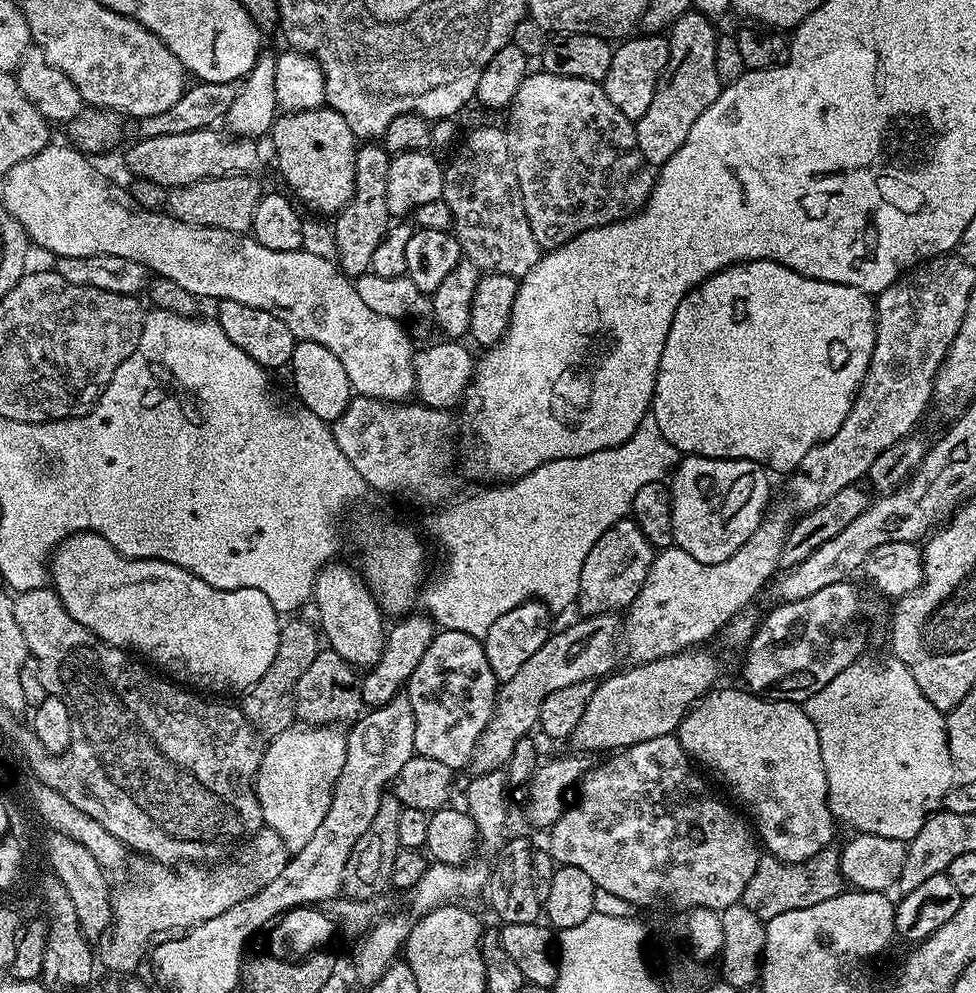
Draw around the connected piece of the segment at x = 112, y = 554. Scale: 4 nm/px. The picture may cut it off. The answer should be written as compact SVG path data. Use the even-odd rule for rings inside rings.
M75 532L73 536L67 536L59 544L50 557L50 584L60 596L62 606L66 606L70 618L74 618L79 624L86 626L86 630L94 633L99 640L104 640L111 648L122 648L129 654L135 654L147 661L149 665L157 664L157 666L152 666L157 669L165 668L165 670L160 669L165 673L177 672L181 676L179 679L185 685L196 690L209 688L212 692L243 694L254 686L254 682L258 682L258 678L262 678L262 674L266 674L266 670L270 670L270 662L274 662L274 654L278 654L282 616L281 613L274 610L274 606L270 606L270 598L266 598L266 594L262 594L262 590L250 590L249 588L239 588L233 592L218 590L214 586L202 582L202 578L190 574L190 570L182 570L182 566L174 566L165 560L134 560L130 556L124 556L117 548L110 546L110 542L106 542L106 538L102 538L97 532Z

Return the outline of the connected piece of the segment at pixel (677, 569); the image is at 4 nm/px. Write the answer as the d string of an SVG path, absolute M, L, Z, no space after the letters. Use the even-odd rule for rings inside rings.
M772 514L765 515L764 519L760 521L760 525L754 530L754 534L750 534L750 538L746 538L746 542L742 542L742 546L738 546L738 550L734 550L734 554L730 554L730 558L726 558L722 562L714 562L707 564L706 562L698 562L698 558L694 558L690 554L686 554L686 550L678 547L662 548L653 555L652 565L650 566L650 574L646 574L646 582L642 582L642 590L638 590L638 594L634 598L634 602L628 605L626 615L622 620L622 644L628 647L628 652L633 657L631 658L635 663L645 664L651 660L657 660L663 656L672 656L676 652L683 652L693 646L703 645L704 640L708 640L712 635L719 633L724 625L729 624L739 612L744 611L753 603L752 599L759 594L764 588L764 583L771 581L777 575L778 569L781 567L780 559L782 558L782 550L784 544L788 540L788 533L790 531L789 521L784 521L780 516L772 516Z

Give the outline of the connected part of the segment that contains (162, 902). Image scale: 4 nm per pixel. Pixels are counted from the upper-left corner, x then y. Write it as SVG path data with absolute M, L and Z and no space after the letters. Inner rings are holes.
M267 826L262 827L261 830L258 833L256 833L255 836L251 838L250 845L252 845L253 850L256 851L257 858L260 859L260 864L254 865L253 868L239 868L238 865L226 864L227 862L221 863L219 866L216 866L216 867L221 866L221 868L216 868L213 870L213 872L211 872L211 870L208 869L208 868L211 868L208 866L184 866L179 869L179 871L181 870L180 876L175 876L175 874L172 873L175 871L173 871L171 867L165 866L163 864L158 864L156 863L155 860L145 859L143 861L144 865L142 865L141 868L138 869L136 872L136 884L130 885L129 888L122 889L121 892L117 894L117 896L115 893L114 899L111 901L110 927L106 935L103 937L103 939L99 941L99 944L98 944L99 963L101 960L101 962L104 963L105 966L108 967L109 970L112 972L128 972L124 974L135 973L132 971L134 971L135 968L139 966L140 959L142 959L144 956L144 951L146 951L146 953L149 951L150 943L148 944L148 939L150 939L151 936L156 936L159 934L159 932L168 932L164 934L172 934L176 932L174 931L175 928L180 928L179 930L189 930L200 923L206 922L210 918L215 918L218 916L218 914L222 914L223 911L229 910L232 906L237 905L237 903L242 901L242 899L250 898L250 896L254 895L255 892L259 891L260 888L274 881L274 878L276 878L278 874L281 874L282 870L286 870L286 866L290 859L290 853L289 853L288 847L286 846L286 842L284 841L283 838L281 838L281 836L279 836L278 833L276 833L274 829Z

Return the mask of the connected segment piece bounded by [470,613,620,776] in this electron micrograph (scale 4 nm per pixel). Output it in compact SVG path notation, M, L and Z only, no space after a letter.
M604 613L580 620L549 635L547 642L526 660L514 677L501 683L491 721L472 752L470 770L473 775L499 771L507 765L517 741L537 727L542 702L550 694L580 681L602 678L615 669L616 644L618 648L620 636L619 617L613 613Z

